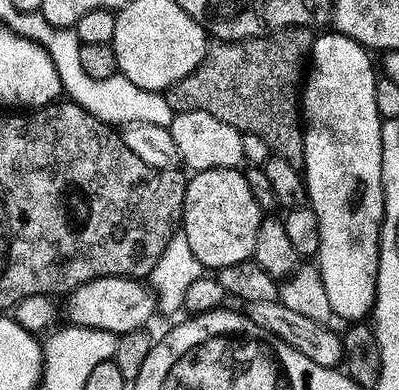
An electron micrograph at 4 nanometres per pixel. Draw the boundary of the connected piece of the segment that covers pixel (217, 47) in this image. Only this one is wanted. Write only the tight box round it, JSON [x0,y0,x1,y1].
[164,29,315,168]

